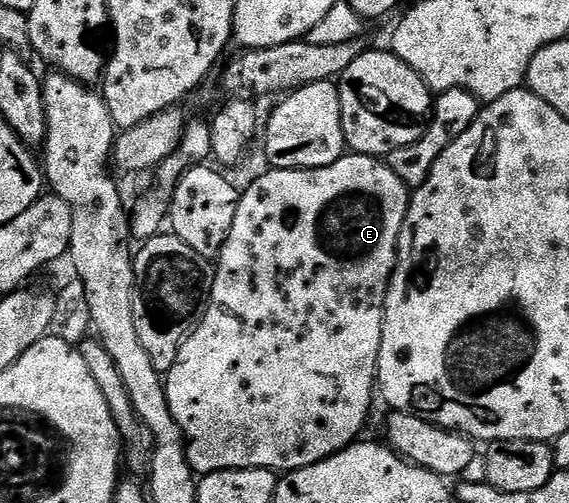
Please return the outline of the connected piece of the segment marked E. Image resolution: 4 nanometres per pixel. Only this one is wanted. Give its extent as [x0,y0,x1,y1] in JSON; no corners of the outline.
[166,152,410,476]

